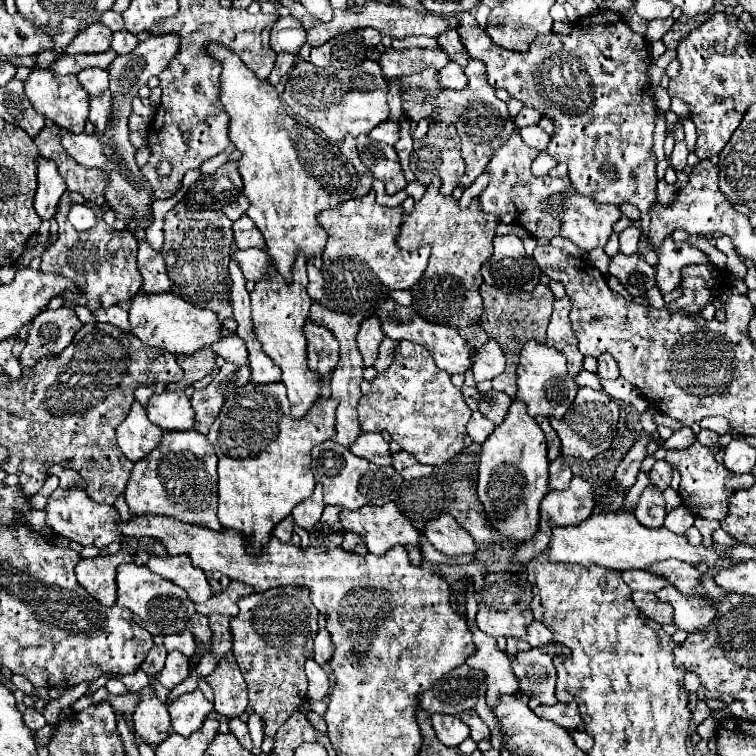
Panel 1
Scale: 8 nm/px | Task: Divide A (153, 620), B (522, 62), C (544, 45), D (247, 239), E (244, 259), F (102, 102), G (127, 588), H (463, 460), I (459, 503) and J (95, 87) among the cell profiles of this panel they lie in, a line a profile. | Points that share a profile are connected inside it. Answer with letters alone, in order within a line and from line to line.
A G
B C
D
E
F
H I
J

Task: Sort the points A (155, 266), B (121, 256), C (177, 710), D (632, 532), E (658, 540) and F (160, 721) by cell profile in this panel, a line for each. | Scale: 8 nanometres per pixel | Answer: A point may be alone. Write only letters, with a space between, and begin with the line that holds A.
A
B
C
D E
F

